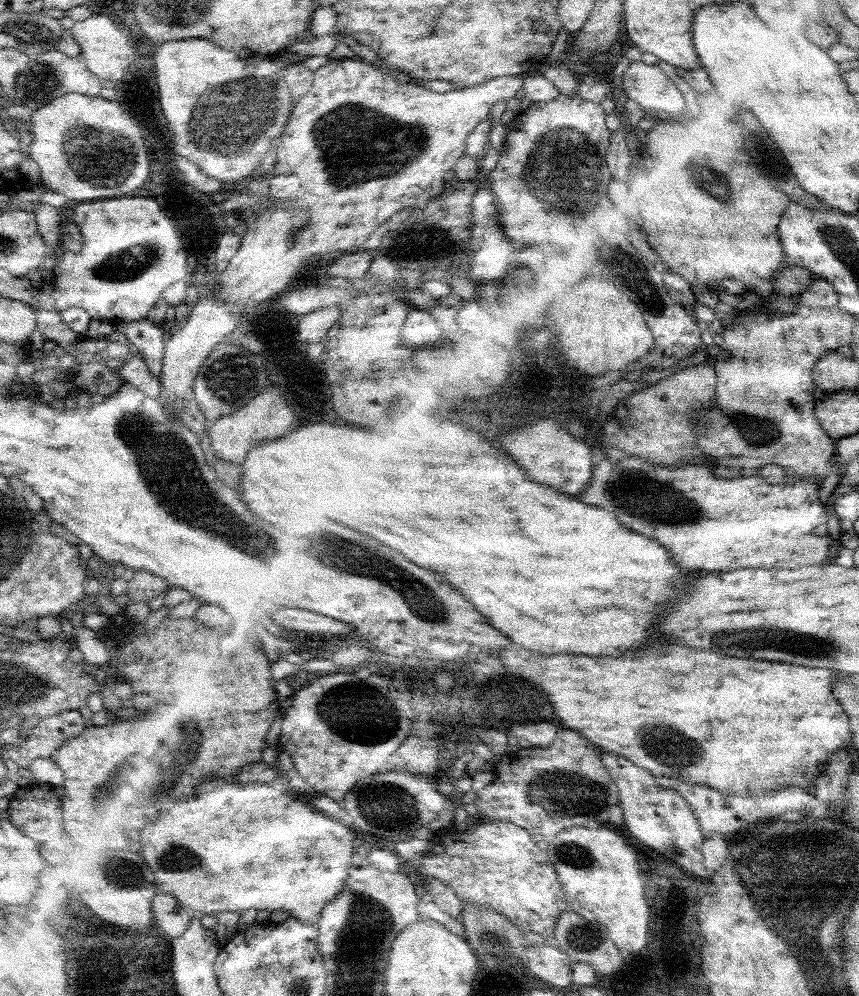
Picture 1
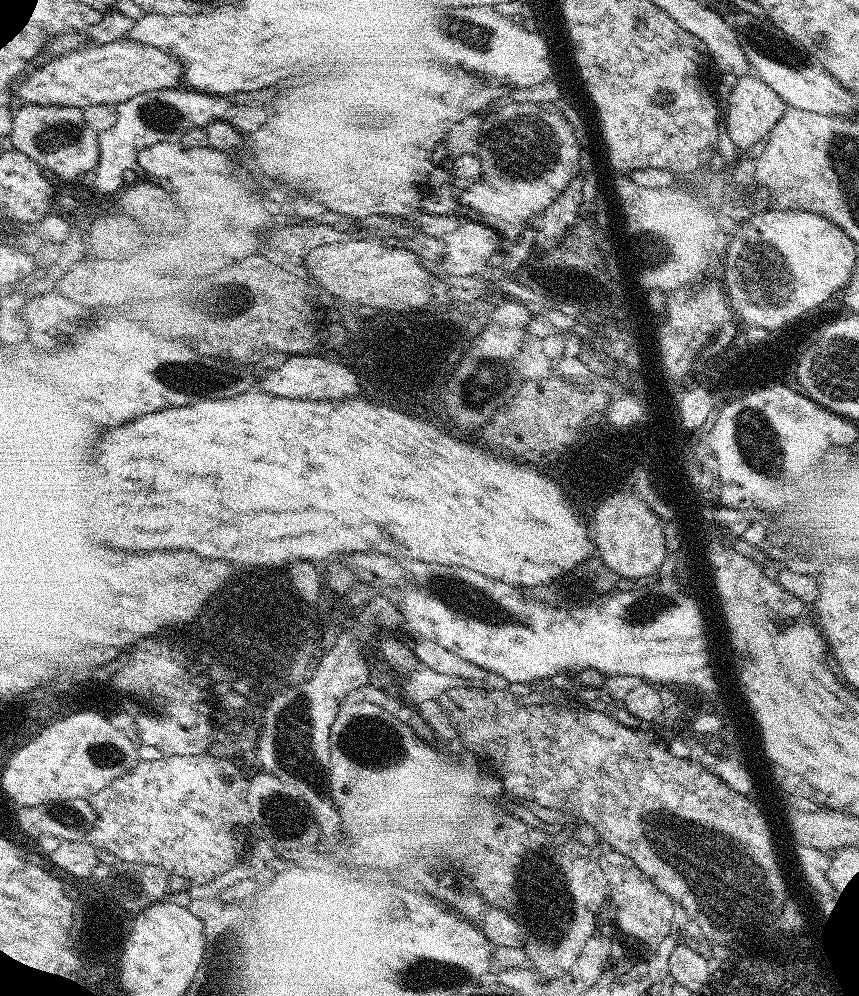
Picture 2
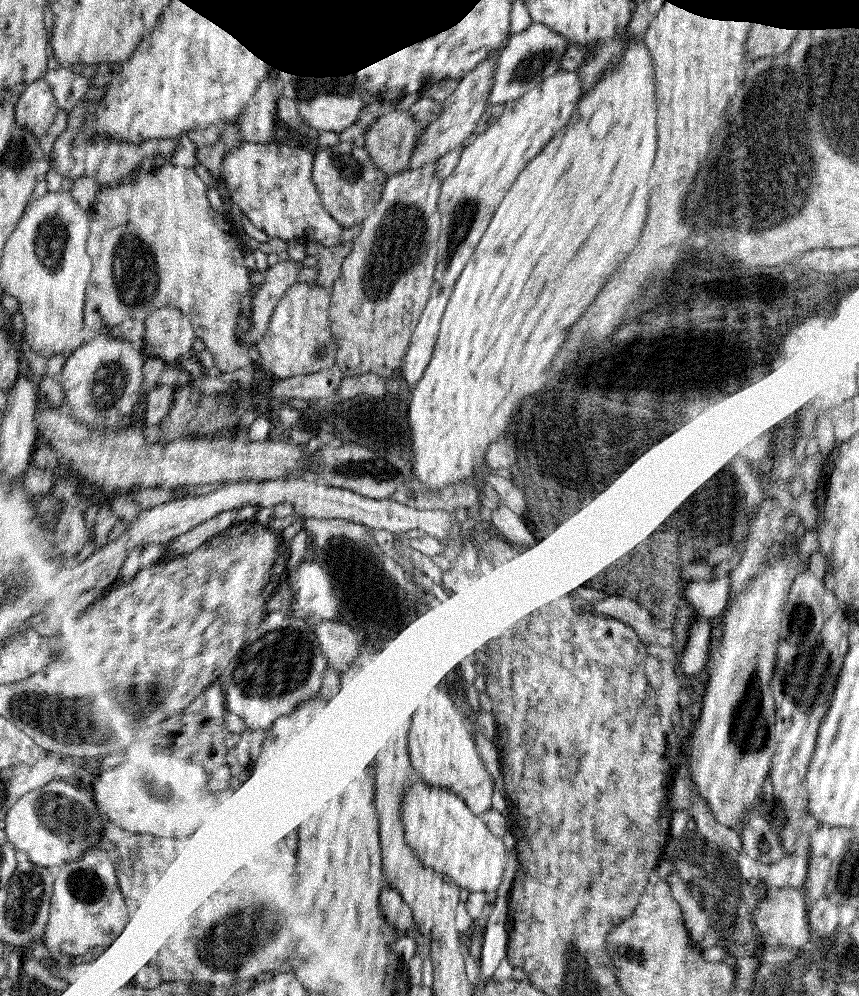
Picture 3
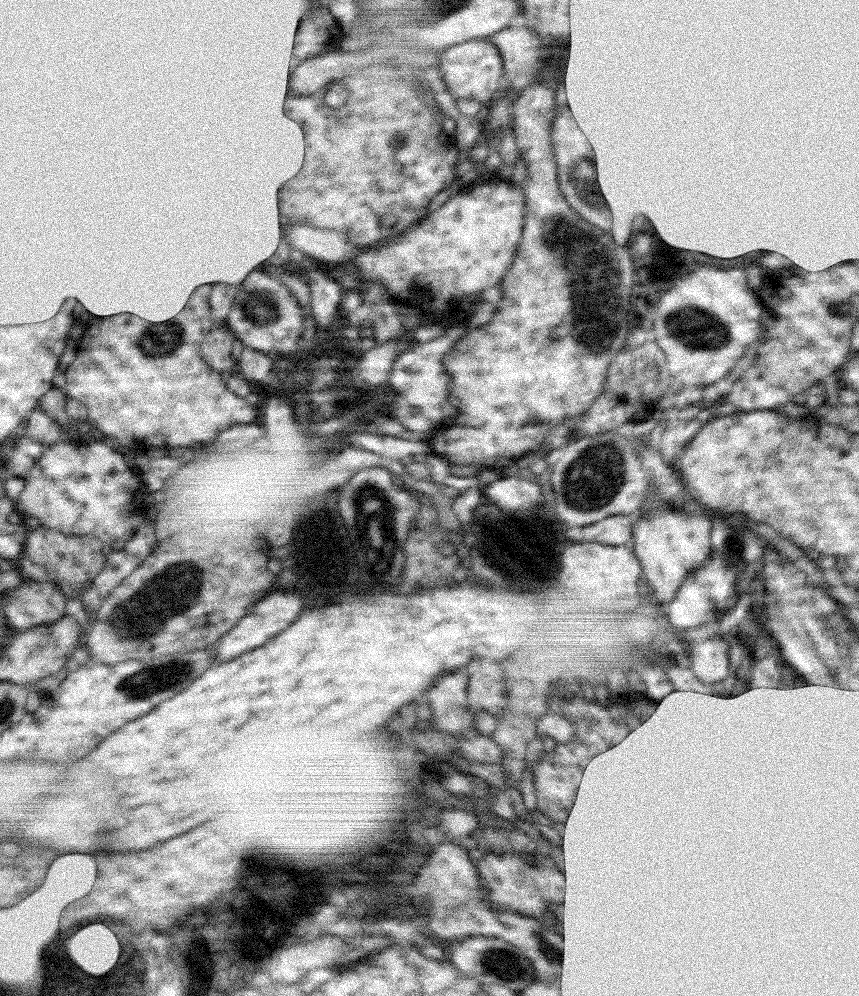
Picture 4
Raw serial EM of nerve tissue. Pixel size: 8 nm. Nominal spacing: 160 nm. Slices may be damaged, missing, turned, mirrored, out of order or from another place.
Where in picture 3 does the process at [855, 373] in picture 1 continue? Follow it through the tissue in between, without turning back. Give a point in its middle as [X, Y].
[350, 188]

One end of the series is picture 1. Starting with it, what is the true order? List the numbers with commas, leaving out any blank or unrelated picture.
1, 2, 4, 3

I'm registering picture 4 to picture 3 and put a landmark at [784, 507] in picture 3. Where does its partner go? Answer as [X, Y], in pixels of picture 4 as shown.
[386, 930]

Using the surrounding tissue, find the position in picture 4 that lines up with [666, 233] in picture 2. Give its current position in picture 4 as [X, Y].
[491, 235]

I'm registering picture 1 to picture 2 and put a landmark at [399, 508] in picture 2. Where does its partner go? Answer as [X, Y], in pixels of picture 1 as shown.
[445, 541]

